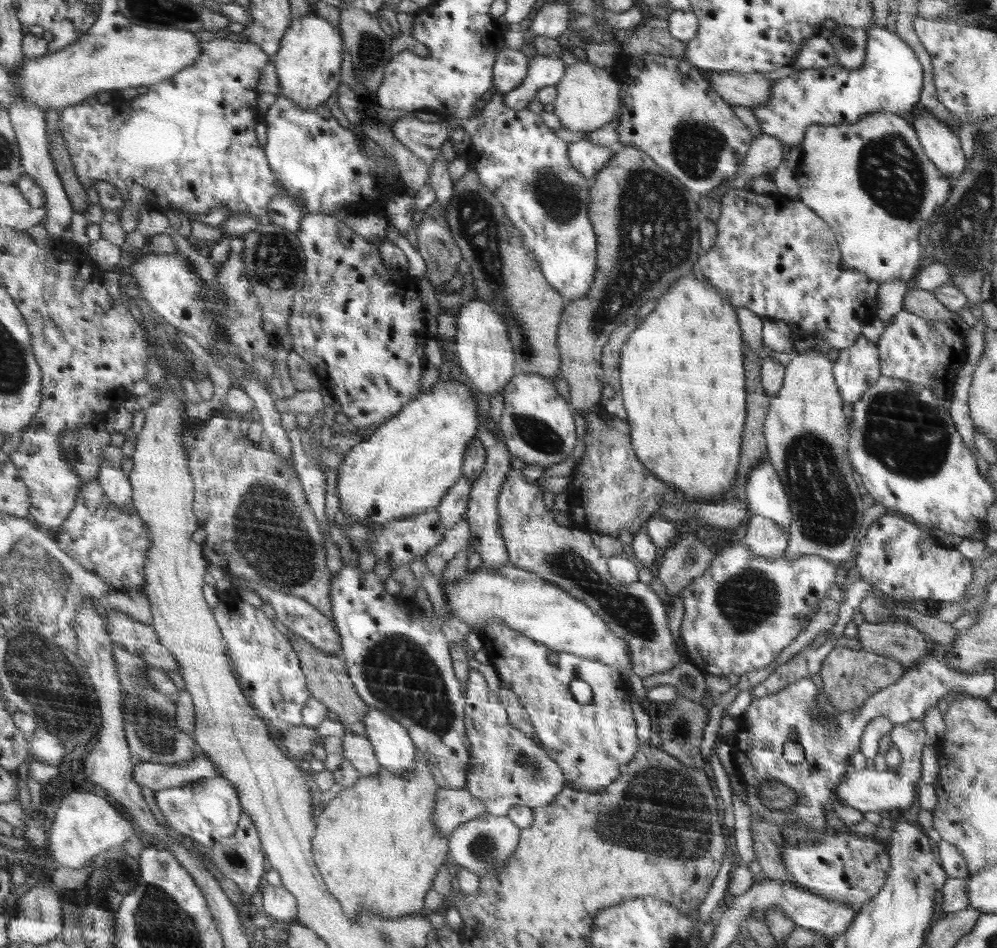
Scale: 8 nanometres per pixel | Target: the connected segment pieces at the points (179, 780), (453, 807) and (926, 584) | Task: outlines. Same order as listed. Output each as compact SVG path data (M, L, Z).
M204 752L190 763L164 765L161 763L142 762L135 769L138 784L149 790L162 791L185 787L189 784L221 777L218 765Z
M450 788L437 791L437 806L434 809L433 821L438 832L449 837L454 829L465 822L473 821L488 812L485 803L474 798L466 789L450 790Z
M886 513L878 520L869 521L859 543L856 562L863 580L898 602L961 602L967 596L967 589L976 572L973 569L974 562L970 562L958 549L941 546L928 532L924 532L924 528L918 528L912 521L904 520L904 516L899 514L892 516Z

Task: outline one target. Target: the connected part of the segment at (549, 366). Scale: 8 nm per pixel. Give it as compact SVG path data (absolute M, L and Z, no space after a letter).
M468 170L453 184L453 198L449 200L446 218L450 233L460 249L464 262L470 264L470 274L474 283L473 300L493 304L494 308L501 312L503 320L508 325L509 338L513 341L519 371L554 380L562 364L561 354L558 354L558 322L561 322L564 302L561 294L558 294L545 279L540 264L529 255L524 240L506 214L505 207L481 182L478 174Z

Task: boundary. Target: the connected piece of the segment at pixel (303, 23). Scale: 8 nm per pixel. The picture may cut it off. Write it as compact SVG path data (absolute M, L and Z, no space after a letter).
M317 11L302 18L294 18L285 33L281 48L271 56L279 80L279 95L293 99L304 110L314 110L334 94L340 82L342 36Z

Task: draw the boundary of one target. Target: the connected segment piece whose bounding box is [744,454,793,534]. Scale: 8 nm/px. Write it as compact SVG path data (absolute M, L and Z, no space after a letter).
M768 457L756 466L745 482L749 512L770 518L777 526L789 534L792 523L792 507L789 505L788 493L781 482L776 467Z

